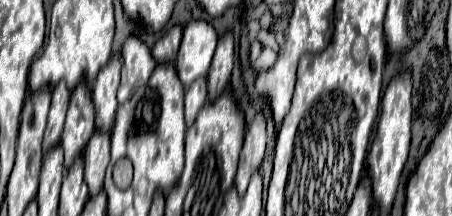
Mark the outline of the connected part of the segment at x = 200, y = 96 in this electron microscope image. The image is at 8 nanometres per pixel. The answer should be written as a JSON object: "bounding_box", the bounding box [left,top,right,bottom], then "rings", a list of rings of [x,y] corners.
{"bounding_box":[185,78,207,126],"rings":[[[199,78],[199,82],[193,82],[191,88],[187,88],[185,92],[185,120],[187,126],[191,126],[199,114],[199,110],[203,108],[207,100],[207,80]]]}

